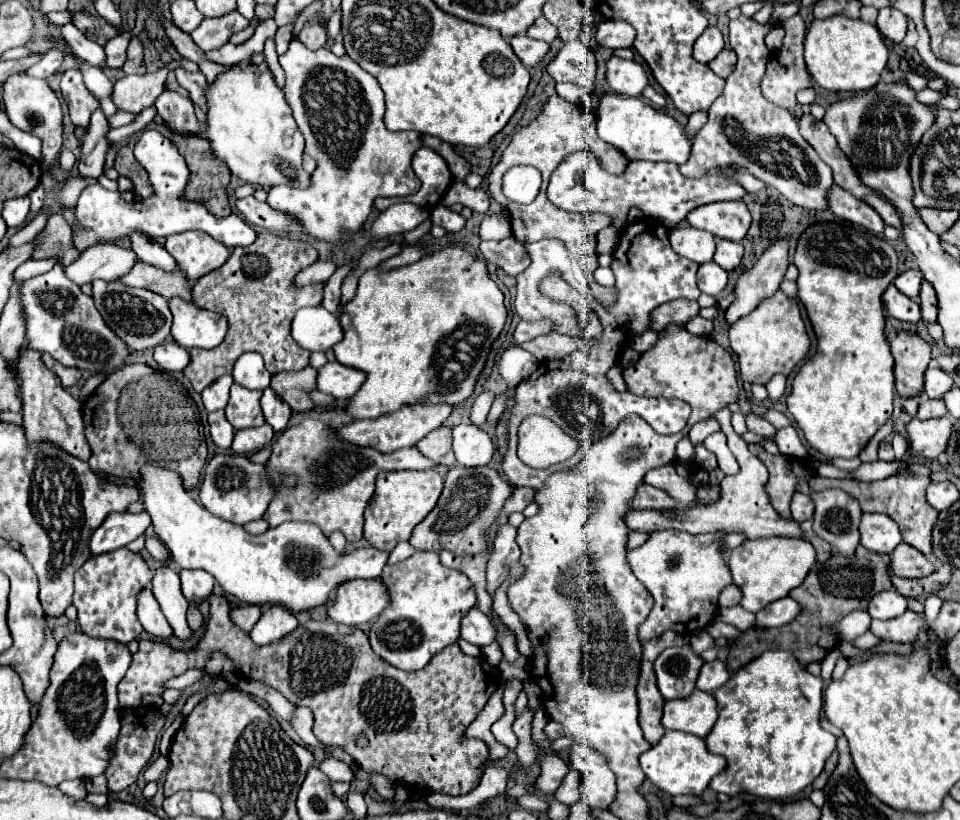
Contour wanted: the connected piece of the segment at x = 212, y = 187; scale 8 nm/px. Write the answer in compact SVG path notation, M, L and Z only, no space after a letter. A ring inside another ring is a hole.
M154 121L150 123L151 129L161 129L163 135L167 139L171 139L179 153L185 157L187 161L187 167L191 171L189 175L189 181L187 181L187 187L185 187L185 193L183 193L183 201L195 201L195 199L201 199L205 195L207 199L207 209L217 215L217 217L227 217L231 213L231 207L229 207L229 199L227 199L227 185L229 185L229 177L231 177L231 171L229 167L225 167L223 161L219 161L213 153L211 153L211 147L209 147L209 141L205 137L183 137L183 135L177 135L173 133L171 129L167 129L165 125L157 125ZM221 191L221 193L219 193Z

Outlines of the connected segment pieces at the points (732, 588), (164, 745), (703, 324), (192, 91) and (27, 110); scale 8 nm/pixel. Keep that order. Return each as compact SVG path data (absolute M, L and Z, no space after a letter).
M727 585L721 595L719 595L719 605L721 607L733 607L733 605L739 605L741 601L741 589L737 585Z
M180 713L174 718L171 725L164 731L159 744L159 750L162 755L167 756L169 754L171 745L173 743L173 737L175 737L175 734L182 725L182 723L183 716Z
M696 316L685 325L685 328L690 333L696 335L710 335L713 330L713 322L700 316Z
M175 69L177 81L181 87L185 87L189 91L191 101L201 107L203 113L207 113L207 101L205 101L205 91L207 91L207 79L205 75L201 75L201 71L197 73L189 73L185 69Z
M15 73L3 85L3 103L5 103L7 117L15 127L19 127L21 131L29 131L43 139L41 165L45 171L51 171L53 165L57 163L57 157L61 151L61 133L63 133L61 103L57 99L57 95L49 89L47 81L27 77L25 73Z

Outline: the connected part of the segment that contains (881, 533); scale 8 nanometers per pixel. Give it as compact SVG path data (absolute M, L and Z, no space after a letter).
M863 513L859 531L861 531L861 545L865 545L873 553L889 555L901 543L897 523L893 523L887 515L881 513Z

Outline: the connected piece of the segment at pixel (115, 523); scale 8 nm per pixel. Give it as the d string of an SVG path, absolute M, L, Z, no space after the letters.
M111 513L105 523L91 537L91 555L115 551L127 547L131 541L141 537L151 525L149 515L143 513Z

